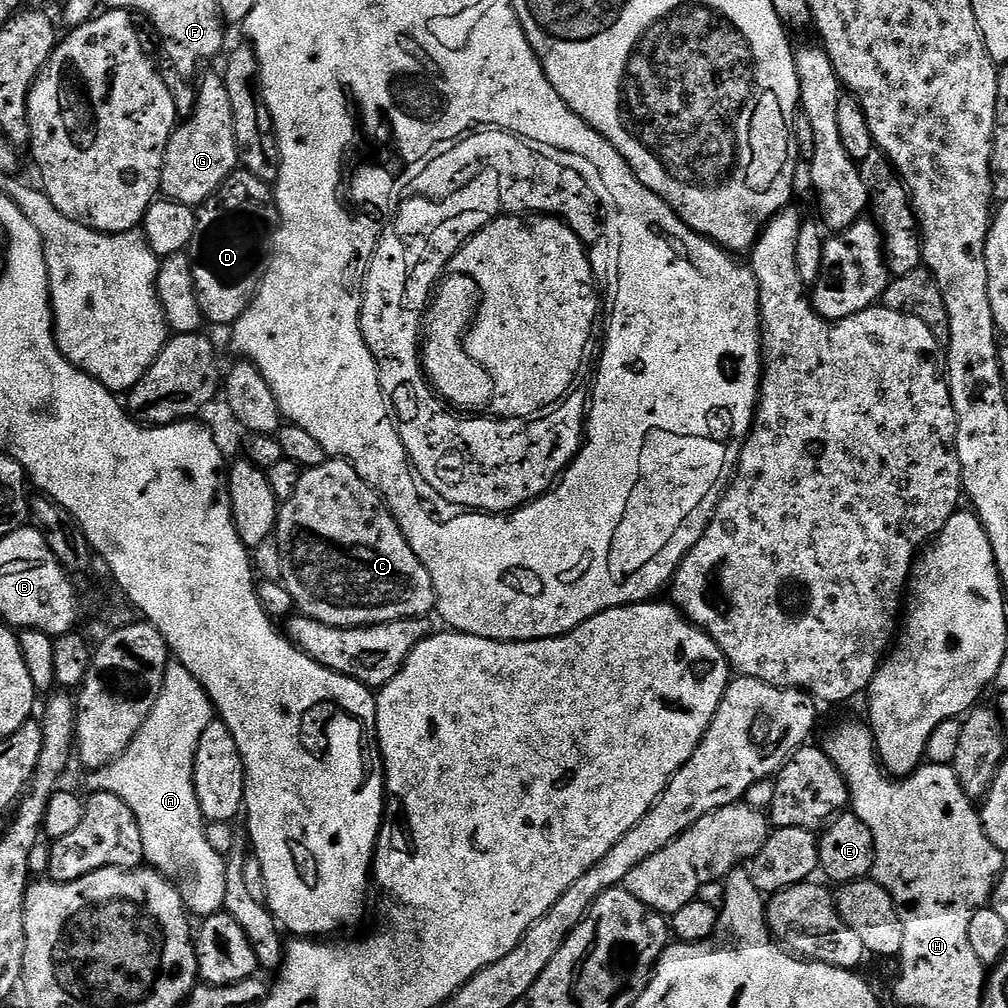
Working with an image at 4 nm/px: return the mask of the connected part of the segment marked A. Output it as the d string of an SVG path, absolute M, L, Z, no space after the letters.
M172 658L168 661L166 674L164 675L164 688L160 691L158 702L154 706L154 710L150 714L150 718L146 718L146 722L136 733L136 739L129 743L124 755L119 756L108 765L106 771L103 773L106 783L107 791L117 795L133 811L138 826L141 831L142 846L144 847L144 860L155 871L159 872L165 878L171 878L176 887L180 890L180 896L184 899L184 905L188 907L189 913L193 917L207 918L214 916L219 912L225 911L226 901L228 899L228 870L229 865L226 863L225 857L218 854L218 850L214 850L214 846L210 846L210 842L206 842L206 821L202 810L198 806L198 794L196 793L196 783L194 782L194 774L196 773L196 755L198 754L198 746L202 742L202 734L206 730L206 726L214 723L214 709L212 700L205 692L204 687L197 682L194 674L190 674L190 670L186 670L186 666L182 666L182 662L178 659Z

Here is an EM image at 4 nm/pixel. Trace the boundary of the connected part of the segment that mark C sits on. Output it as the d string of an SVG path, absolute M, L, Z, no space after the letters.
M329 458L322 466L307 469L303 473L299 482L298 490L289 500L280 504L280 514L276 522L276 531L274 533L275 543L279 545L281 556L284 559L282 574L283 583L286 590L292 596L292 603L303 615L314 618L323 624L329 624L335 628L366 628L374 624L392 624L396 620L410 620L413 618L427 617L427 612L437 607L436 587L422 562L418 562L418 554L410 550L410 542L402 534L394 514L388 508L387 504L379 494L363 480L358 474L358 470L347 460L337 460Z

